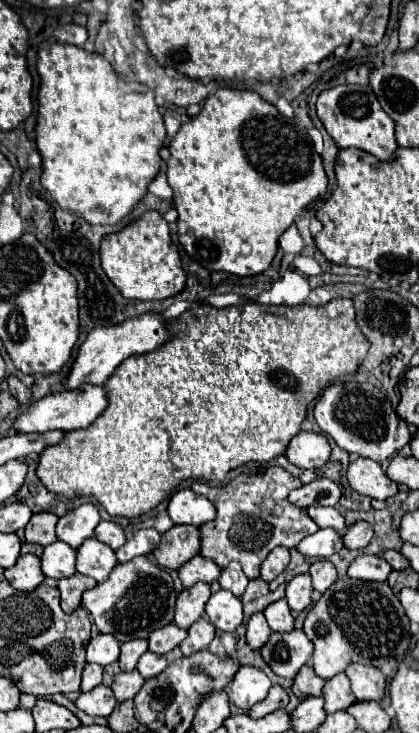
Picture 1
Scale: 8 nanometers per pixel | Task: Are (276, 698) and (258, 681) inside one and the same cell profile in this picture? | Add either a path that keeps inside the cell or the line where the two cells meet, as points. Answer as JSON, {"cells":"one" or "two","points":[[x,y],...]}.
{"cells":"two","points":[[247,712],[250,711],[252,706],[255,706],[268,695],[272,684]]}

